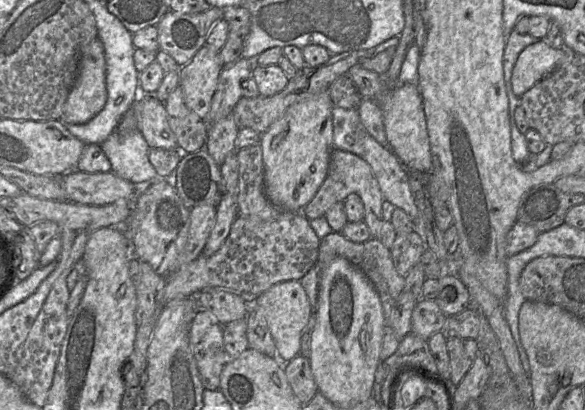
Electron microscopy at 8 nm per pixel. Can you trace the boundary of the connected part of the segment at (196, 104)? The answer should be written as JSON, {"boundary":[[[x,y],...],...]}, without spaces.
{"boundary":[[[206,44],[197,51],[187,64],[179,68],[179,85],[184,92],[185,104],[201,119],[207,117],[223,68],[224,65],[220,60],[219,51]]]}

